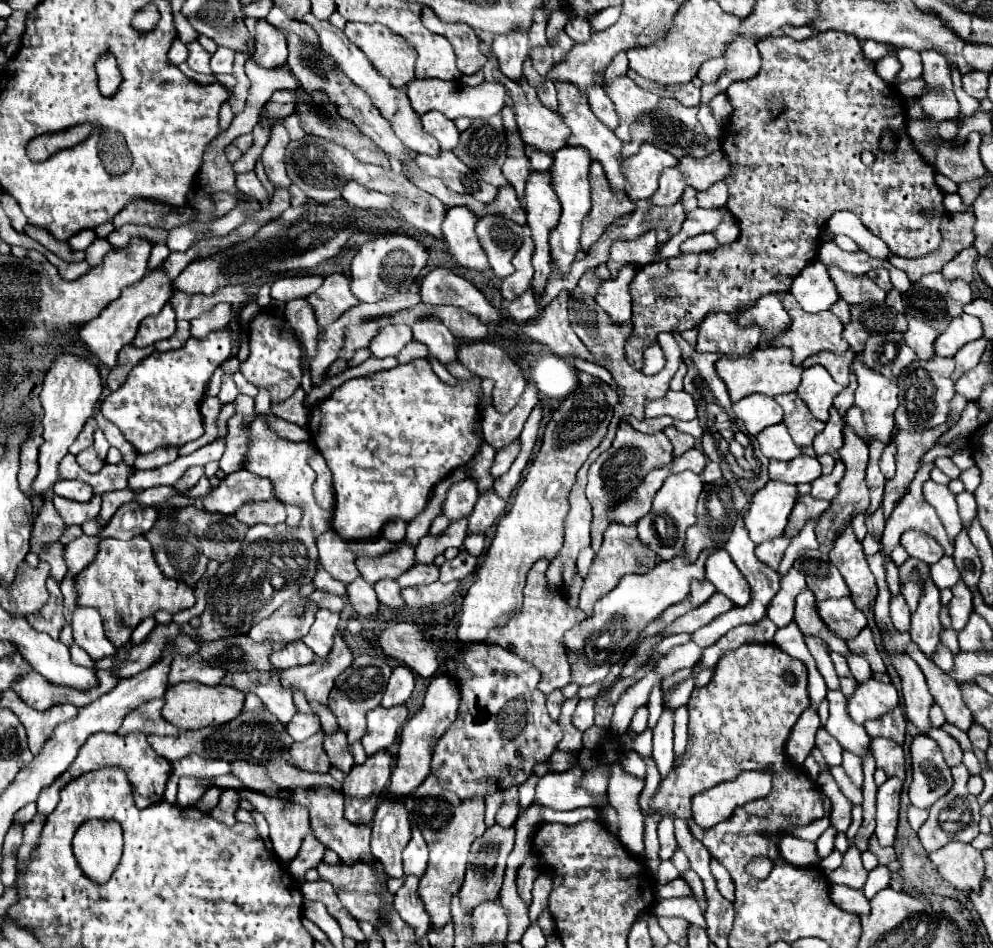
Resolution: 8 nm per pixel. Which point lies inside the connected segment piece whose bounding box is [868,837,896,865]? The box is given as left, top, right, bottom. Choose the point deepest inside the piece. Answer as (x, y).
(885, 855)

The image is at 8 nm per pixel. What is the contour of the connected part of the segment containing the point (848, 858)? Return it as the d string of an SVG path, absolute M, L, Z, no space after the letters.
M850 845L850 849L844 853L842 865L828 875L830 883L850 885L854 889L862 889L866 883L866 877L868 877L868 871L862 867L860 851L854 845Z

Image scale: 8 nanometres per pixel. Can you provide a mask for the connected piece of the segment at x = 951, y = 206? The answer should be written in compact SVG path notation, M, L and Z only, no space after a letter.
M944 193L944 209L946 211L964 211L966 207L962 205L958 193Z

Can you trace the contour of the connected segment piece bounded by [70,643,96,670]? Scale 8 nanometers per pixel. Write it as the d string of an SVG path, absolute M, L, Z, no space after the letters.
M76 643L70 647L70 653L72 653L72 659L78 663L78 665L88 667L89 669L96 669L95 662L88 657L88 653L84 653L84 649L80 649Z

